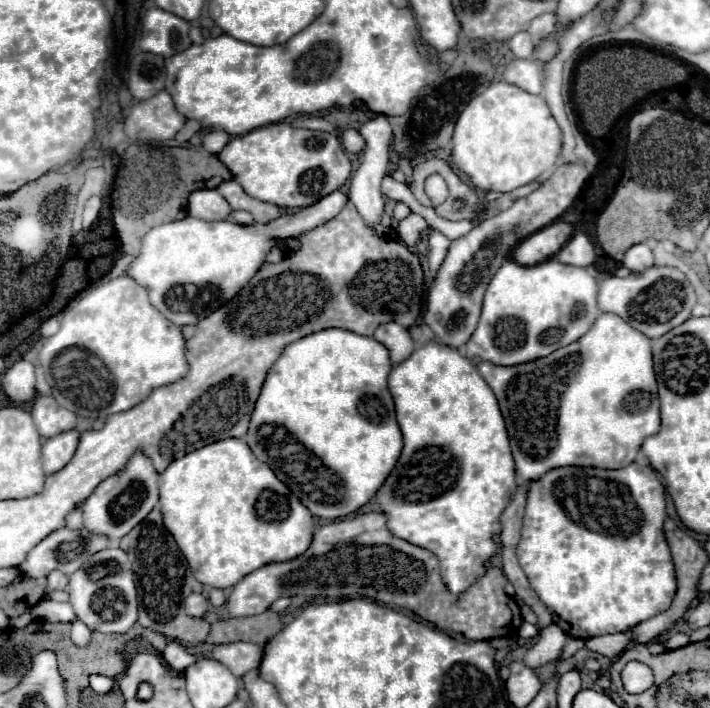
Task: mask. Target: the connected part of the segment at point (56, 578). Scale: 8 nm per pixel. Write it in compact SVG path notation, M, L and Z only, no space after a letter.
M52 570L48 574L48 590L64 590L68 584L68 576L60 570Z

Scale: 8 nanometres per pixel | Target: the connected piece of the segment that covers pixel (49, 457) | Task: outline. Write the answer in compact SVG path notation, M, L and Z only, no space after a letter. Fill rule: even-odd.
M68 430L64 434L58 434L54 438L48 438L42 446L42 464L46 474L54 474L62 470L74 456L76 446L80 440L78 430Z

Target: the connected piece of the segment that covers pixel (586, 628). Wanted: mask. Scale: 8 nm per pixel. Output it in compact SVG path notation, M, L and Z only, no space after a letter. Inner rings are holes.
M632 462L618 470L604 470L604 468L580 468L580 466L562 466L548 470L540 480L532 480L528 488L528 502L524 512L524 528L520 546L516 550L518 562L532 586L532 590L538 594L538 598L544 602L544 606L554 614L554 622L572 638L592 638L592 636L604 636L614 632L626 632L628 628L634 628L636 624L654 618L656 614L668 610L674 594L676 594L676 578L674 578L674 566L672 556L664 538L664 524L666 518L666 500L664 500L664 486L656 476L656 470L652 466L640 466L638 462Z

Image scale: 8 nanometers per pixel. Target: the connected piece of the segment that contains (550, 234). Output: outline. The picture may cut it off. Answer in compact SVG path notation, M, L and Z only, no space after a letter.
M558 220L552 226L546 226L544 230L538 230L536 234L522 240L512 252L512 256L524 266L534 266L536 262L544 262L544 258L554 256L556 250L560 250L560 246L564 246L570 236L572 226L564 220Z

